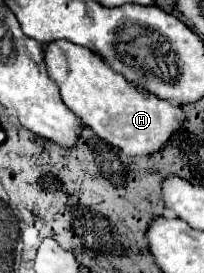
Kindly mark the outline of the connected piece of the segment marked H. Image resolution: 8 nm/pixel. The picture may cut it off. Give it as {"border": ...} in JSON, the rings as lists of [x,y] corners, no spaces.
{"border":[[[54,41],[44,47],[44,59],[50,77],[60,87],[64,105],[72,109],[98,137],[130,157],[158,153],[186,121],[182,107],[162,101],[146,89],[134,87],[86,47],[70,41]]]}

